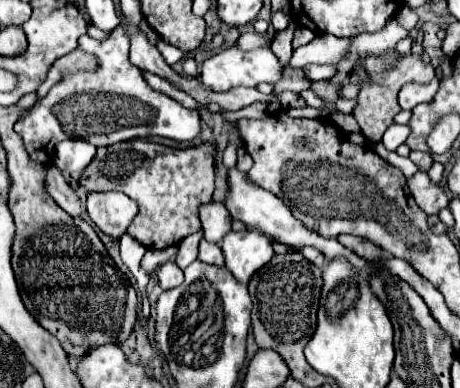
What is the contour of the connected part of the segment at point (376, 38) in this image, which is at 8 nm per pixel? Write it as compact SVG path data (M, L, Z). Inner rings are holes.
M391 17L391 19L387 21L387 25L385 25L381 31L377 31L377 33L361 33L361 35L355 35L353 41L351 41L351 45L349 45L347 57L343 57L343 59L335 65L337 73L335 73L329 81L331 81L333 85L341 85L341 83L343 83L343 77L347 77L347 73L351 71L351 67L353 67L359 59L363 59L363 57L369 55L369 53L381 55L381 53L385 53L385 51L391 51L391 49L395 49L395 43L397 43L399 39L403 39L403 37L407 37L407 31L401 29L397 17Z

